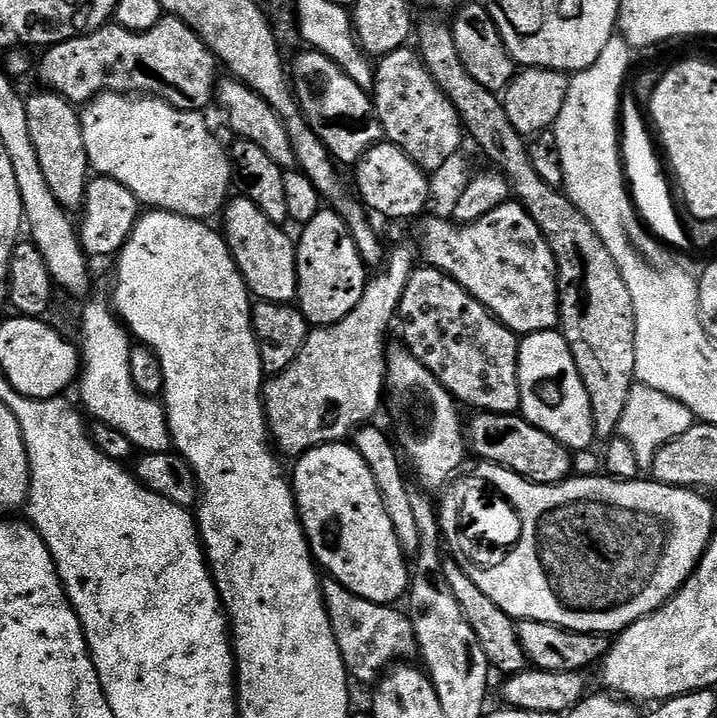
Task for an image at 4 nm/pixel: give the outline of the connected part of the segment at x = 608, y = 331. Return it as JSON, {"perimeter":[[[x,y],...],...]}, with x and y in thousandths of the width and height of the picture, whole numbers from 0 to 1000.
{"perimeter":[[[597,17],[587,29],[586,26],[580,33],[580,58],[582,71],[590,81],[590,89],[600,97],[601,107],[611,114],[612,123],[623,131],[628,136],[629,145],[640,156],[642,167],[647,173],[647,182],[654,189],[660,189],[667,195],[667,201],[671,205],[672,213],[676,219],[682,217],[688,223],[690,233],[696,238],[703,241],[703,245],[709,249],[710,256],[714,259],[714,273],[722,280],[727,287],[739,298],[739,304],[745,304],[745,309],[756,320],[756,326],[762,331],[762,337],[767,343],[767,348],[773,354],[775,361],[775,404],[781,408],[781,448],[778,453],[780,461],[789,471],[789,476],[795,482],[795,493],[801,499],[801,510],[806,510],[806,521],[812,526],[812,538],[817,538],[817,549],[823,553],[826,592],[830,596],[830,604],[835,614],[845,616],[854,610],[862,600],[868,582],[868,575],[873,568],[873,558],[877,553],[879,543],[883,535],[888,533],[887,517],[884,515],[884,499],[887,497],[887,444],[884,443],[884,421],[879,415],[879,404],[873,404],[873,393],[868,393],[868,382],[862,376],[862,370],[856,365],[856,359],[851,359],[851,348],[845,348],[845,343],[840,337],[840,331],[834,331],[834,326],[828,320],[828,315],[823,315],[823,309],[813,301],[813,298],[805,292],[801,287],[798,277],[792,274],[782,263],[767,259],[762,253],[756,253],[755,245],[745,238],[745,231],[739,226],[739,214],[736,213],[738,196],[732,191],[725,188],[722,181],[717,181],[717,174],[711,171],[711,164],[706,164],[706,153],[703,152],[703,141],[696,132],[683,125],[678,125],[678,120],[672,120],[672,114],[667,114],[662,109],[656,109],[654,99],[644,91],[644,84],[639,81],[639,67],[633,63],[633,53],[630,47],[629,35],[616,28],[605,17]]]}

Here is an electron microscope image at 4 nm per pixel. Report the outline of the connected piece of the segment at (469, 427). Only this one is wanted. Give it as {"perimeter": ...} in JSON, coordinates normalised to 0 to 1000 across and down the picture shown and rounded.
{"perimeter":[[[665,572],[660,579],[650,591],[650,617],[660,636],[671,635],[671,642],[717,655],[748,674],[782,674],[799,662],[799,631],[729,578]]]}

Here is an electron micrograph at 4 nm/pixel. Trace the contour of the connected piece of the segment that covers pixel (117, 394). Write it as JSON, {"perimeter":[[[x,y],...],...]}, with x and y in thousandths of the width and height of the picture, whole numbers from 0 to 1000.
{"perimeter":[[[145,393],[141,398],[134,397],[127,403],[126,416],[119,419],[112,443],[112,474],[109,485],[113,492],[113,521],[109,526],[109,542],[119,575],[127,582],[145,588],[151,593],[174,604],[188,625],[197,631],[232,631],[241,625],[240,607],[234,602],[234,584],[230,579],[227,561],[195,549],[187,538],[181,522],[181,487],[187,479],[183,464],[172,453],[172,447],[162,440],[156,426],[155,394]]]}

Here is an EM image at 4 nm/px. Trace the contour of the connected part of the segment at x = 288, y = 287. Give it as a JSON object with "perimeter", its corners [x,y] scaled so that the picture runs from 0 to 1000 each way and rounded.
{"perimeter":[[[331,272],[319,277],[310,297],[310,327],[318,336],[326,365],[358,419],[407,423],[413,418],[413,341],[392,313],[377,309],[354,281]]]}

